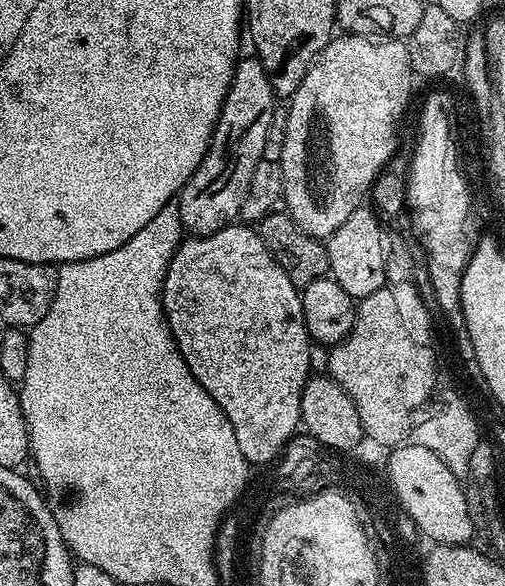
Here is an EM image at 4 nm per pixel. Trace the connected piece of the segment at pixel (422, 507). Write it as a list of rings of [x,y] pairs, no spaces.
[[[402,443],[392,450],[387,462],[387,469],[393,472],[397,494],[408,505],[410,513],[420,522],[421,528],[433,537],[448,542],[460,542],[474,538],[471,519],[468,516],[466,490],[462,482],[435,455],[435,451],[427,451],[427,447],[416,443]]]

